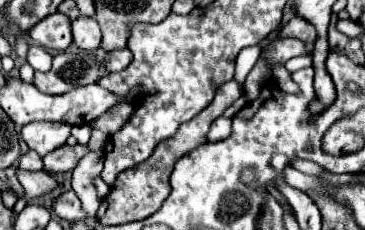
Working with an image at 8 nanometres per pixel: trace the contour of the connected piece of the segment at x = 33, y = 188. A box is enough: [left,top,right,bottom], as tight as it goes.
[16,170,56,202]

